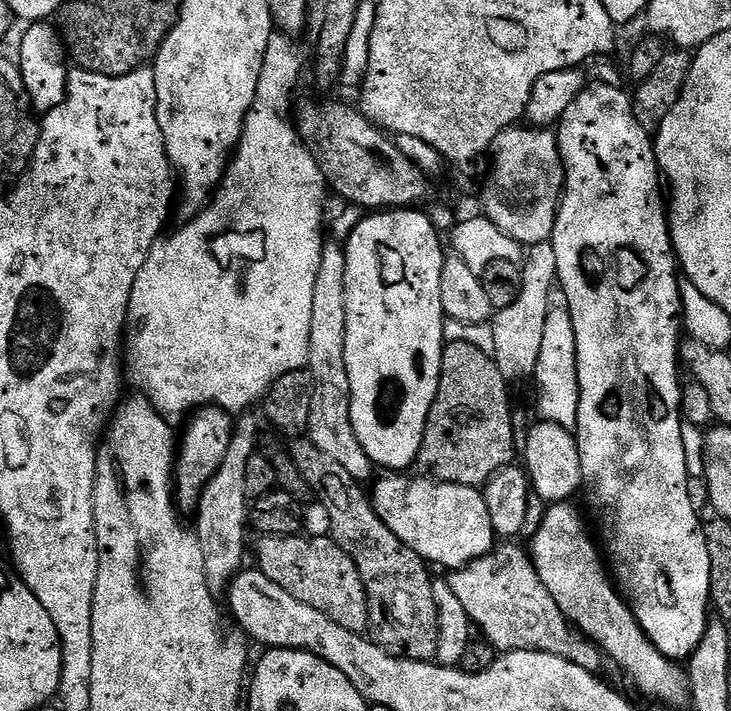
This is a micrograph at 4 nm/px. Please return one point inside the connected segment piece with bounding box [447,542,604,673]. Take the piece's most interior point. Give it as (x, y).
(502, 595)

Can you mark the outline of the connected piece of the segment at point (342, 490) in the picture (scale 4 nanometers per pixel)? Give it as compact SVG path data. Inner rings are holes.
M296 438L291 441L292 456L290 463L306 478L306 486L314 497L315 503L326 506L330 514L330 539L352 559L360 581L364 583L364 592L368 595L368 623L370 636L377 647L391 656L400 656L403 660L436 660L438 630L436 629L436 603L432 594L432 580L425 561L414 550L404 547L404 543L388 529L378 518L369 495L363 492L334 458L326 458L312 441L307 438Z

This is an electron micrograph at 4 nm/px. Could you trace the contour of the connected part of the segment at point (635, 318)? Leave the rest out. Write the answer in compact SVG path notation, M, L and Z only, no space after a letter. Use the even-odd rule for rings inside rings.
M589 83L589 84L588 84L588 85L587 85L587 86L586 86L586 87L584 87L584 89L583 89L583 90L582 90L582 94L578 94L578 98L574 98L574 99L573 99L573 100L572 100L572 101L571 101L571 102L570 102L570 106L566 106L566 114L565 114L565 115L564 115L564 119L563 119L563 120L561 120L561 121L560 121L560 123L559 123L559 125L558 125L558 143L559 143L559 146L560 146L560 158L561 158L561 160L563 160L563 162L564 162L564 191L563 191L563 193L562 193L562 199L561 199L561 201L560 201L560 210L559 210L559 212L557 212L557 213L556 213L556 225L555 225L555 226L554 226L554 230L553 230L553 231L552 231L552 238L551 238L551 241L552 241L552 245L553 245L553 246L554 246L554 254L555 254L555 255L556 255L556 278L557 278L557 281L558 281L558 288L559 288L559 291L561 291L561 290L562 290L562 291L564 291L564 300L565 300L565 302L566 302L566 303L568 303L568 316L569 316L569 317L568 317L568 316L567 316L567 319L568 319L568 320L569 320L569 321L570 321L570 323L571 323L571 326L572 326L572 333L573 333L573 334L574 334L574 342L575 342L575 343L576 343L576 369L577 369L577 370L578 370L578 386L579 386L579 387L580 387L580 401L579 401L579 402L578 402L578 412L577 412L577 414L576 414L576 426L575 426L575 429L574 429L574 435L575 435L575 437L576 437L576 448L577 448L577 449L578 449L578 451L579 451L579 452L580 452L580 469L581 469L581 470L582 470L582 474L583 474L583 475L584 475L584 478L583 478L583 481L582 481L582 484L583 484L583 487L584 487L584 488L585 488L585 489L586 489L586 492L587 492L587 488L588 488L588 504L589 504L589 506L590 506L590 507L592 507L592 512L593 512L593 514L594 514L594 515L596 515L596 520L597 520L597 522L598 522L598 523L600 523L600 536L601 536L601 537L600 537L600 536L599 536L599 539L600 539L600 540L601 540L601 541L602 541L602 544L603 544L603 540L602 540L602 539L604 539L604 544L605 544L605 545L604 545L604 544L603 544L603 547L604 547L604 548L605 548L605 549L606 549L606 552L607 552L607 548L606 548L606 547L608 547L608 552L609 552L609 554L610 554L610 555L612 555L612 564L611 564L611 560L610 560L610 572L611 572L611 575L612 575L612 576L613 576L613 577L614 577L614 584L615 584L615 587L616 587L616 588L617 588L617 589L619 589L619 591L620 591L620 592L621 592L621 593L622 593L622 595L623 595L623 597L624 597L624 599L625 599L625 601L626 601L626 603L627 603L627 605L628 605L628 607L629 607L629 608L631 608L631 609L632 609L632 613L633 613L633 615L635 615L635 616L636 616L636 621L637 621L637 623L639 623L639 624L640 624L640 629L641 629L641 631L643 631L643 632L644 632L644 637L645 637L645 639L647 639L647 640L648 640L648 641L649 641L649 642L650 642L650 643L652 643L652 644L653 644L653 646L654 646L654 647L656 647L656 649L658 649L658 651L659 651L659 652L660 652L660 653L661 653L661 655L663 655L663 656L664 656L664 657L666 657L666 659L667 659L667 660L670 660L670 661L673 661L673 662L684 662L684 661L687 661L687 659L688 659L688 657L689 657L689 656L691 656L691 655L692 655L692 652L693 652L693 651L694 651L694 649L696 649L696 647L697 647L697 646L698 646L698 642L702 642L702 634L703 634L703 633L704 633L704 631L705 631L705 630L707 630L707 628L708 628L708 622L709 622L709 619L710 619L710 613L708 613L708 608L709 608L709 612L710 612L710 597L711 597L711 595L712 595L712 591L711 591L711 590L710 590L710 554L709 554L709 553L708 553L708 547L707 547L707 546L706 546L706 542L705 542L705 541L704 541L704 534L703 534L703 531L701 531L701 528L702 528L702 520L701 520L701 517L700 517L700 516L699 516L699 515L698 515L698 512L697 512L697 516L696 516L696 508L695 508L695 506L694 506L694 505L692 505L692 496L691 496L691 494L690 494L690 493L688 493L688 452L687 452L687 450L686 450L686 449L684 449L684 432L683 432L683 430L682 430L682 429L680 429L680 424L681 424L681 425L682 425L682 383L681 383L681 384L680 384L680 372L681 372L681 369L680 369L680 368L679 368L679 367L678 367L678 355L679 355L679 354L680 354L680 353L681 353L681 350L682 350L682 339L681 339L681 340L680 340L680 332L681 332L681 336L682 336L682 309L681 309L681 306L680 306L680 285L681 285L681 281L680 281L680 280L679 280L679 279L677 279L677 280L676 280L676 272L677 272L677 276L678 276L678 261L677 261L677 258L676 258L676 254L675 254L675 252L673 252L673 251L672 251L672 236L671 236L671 234L669 234L669 233L668 233L668 218L667 218L667 215L666 215L666 200L665 200L665 197L664 197L664 200L663 200L663 198L662 198L662 197L660 197L660 184L661 184L661 188L662 188L662 173L661 173L661 170L660 170L660 166L659 166L659 164L657 164L657 162L656 162L656 150L655 150L655 147L654 147L654 140L653 140L653 137L652 137L652 136L651 136L651 135L650 135L650 133L648 133L648 132L647 132L647 131L646 131L646 130L644 130L644 129L643 129L643 128L642 128L642 126L640 126L640 125L639 125L639 124L638 124L638 119L636 119L636 118L635 118L635 116L634 116L634 114L633 114L633 113L632 113L632 99L633 99L633 97L632 97L632 96L631 96L631 95L629 95L629 93L628 93L628 92L627 92L627 94L626 94L626 93L624 93L624 92L623 92L623 90L622 90L622 89L620 89L620 88L615 88L615 86L614 86L614 85L612 85L612 84L592 84L592 83Z

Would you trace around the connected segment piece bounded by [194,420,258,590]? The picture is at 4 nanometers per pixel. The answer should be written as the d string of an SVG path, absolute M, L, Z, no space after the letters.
M244 420L235 425L226 458L222 458L222 466L210 478L210 482L200 492L200 502L194 509L196 528L194 535L202 550L204 576L208 580L209 589L223 589L232 583L237 572L244 564L244 528L250 524L250 501L246 495L246 462L257 455L256 424L252 420Z

